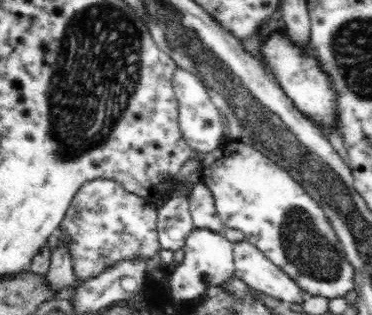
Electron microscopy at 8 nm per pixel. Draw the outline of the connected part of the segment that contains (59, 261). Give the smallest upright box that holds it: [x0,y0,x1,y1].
[44,239,78,292]

